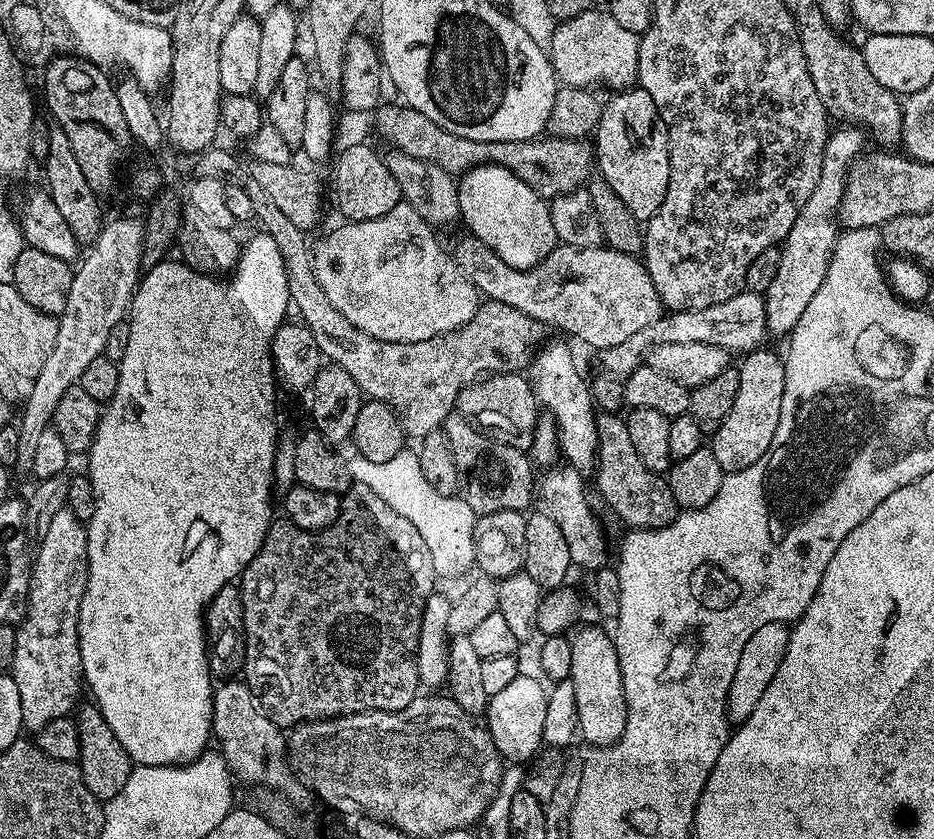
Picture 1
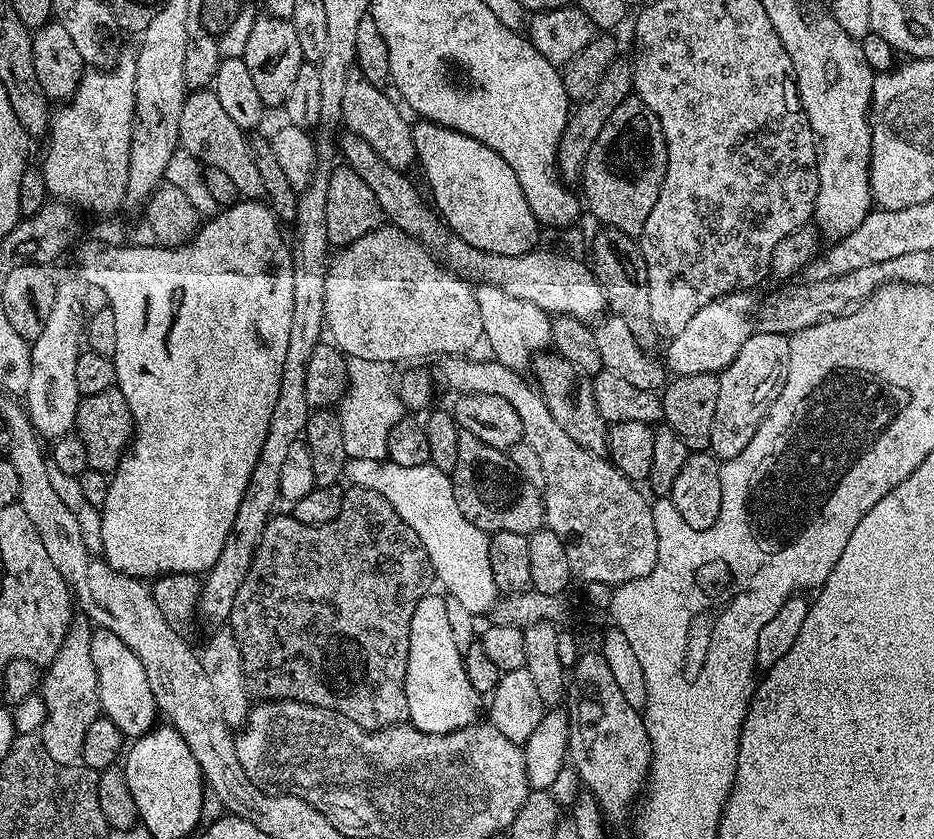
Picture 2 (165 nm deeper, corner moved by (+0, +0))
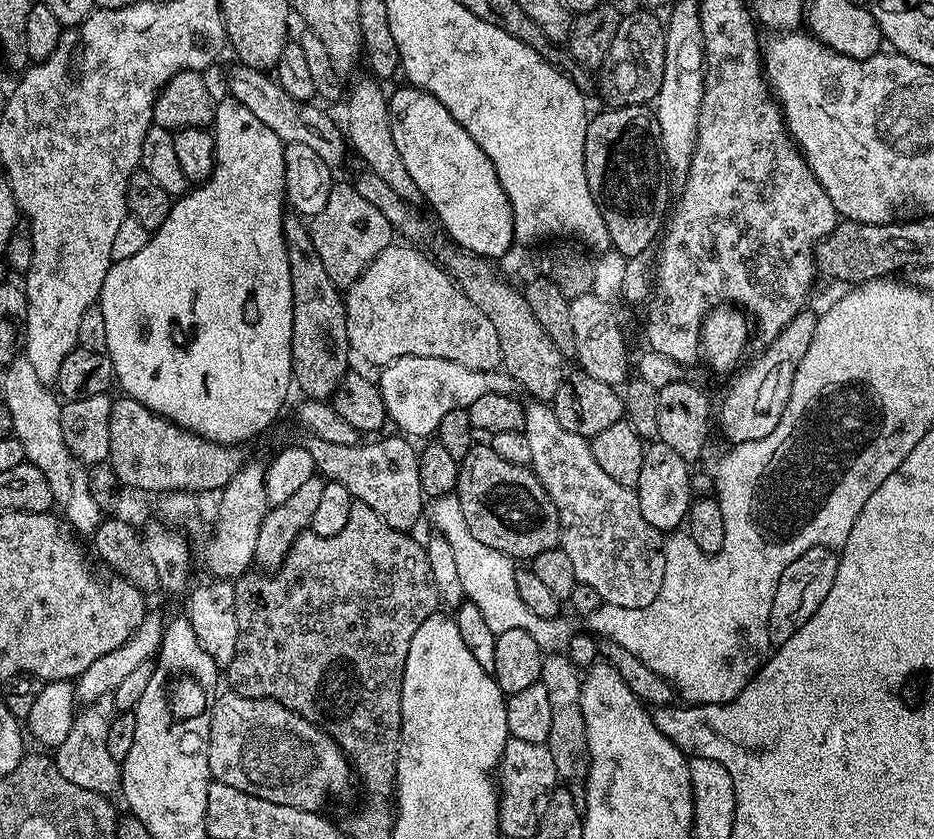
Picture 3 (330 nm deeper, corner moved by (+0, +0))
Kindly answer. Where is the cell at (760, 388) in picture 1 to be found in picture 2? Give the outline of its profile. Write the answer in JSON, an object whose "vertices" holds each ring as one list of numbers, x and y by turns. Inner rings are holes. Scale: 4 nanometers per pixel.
{"vertices":[[753,331,750,338,742,344,742,350,726,366,723,372,719,373,718,382,718,407,714,410,714,426,710,426,710,451,717,460,723,462,730,458,738,458,746,446,750,446,750,438,758,430,758,426,766,418,770,406,778,398,782,386,786,382,786,370,790,366,790,339,782,334,770,334,769,332]]}

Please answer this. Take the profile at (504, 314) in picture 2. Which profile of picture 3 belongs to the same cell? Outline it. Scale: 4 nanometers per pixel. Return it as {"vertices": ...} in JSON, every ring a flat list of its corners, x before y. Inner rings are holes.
{"vertices":[[364,74,364,77,349,92,347,89,346,139,351,151,357,152,364,159,363,167,365,169,378,174,378,178,382,178,382,182,386,182,386,186,390,186,390,190,394,190,394,194,398,194,398,198,416,206,421,203,422,197,418,186,414,186,414,178,410,178,410,173,406,171,406,166,402,163,402,158,398,154,398,146,394,146,392,116,388,112,388,96,380,88,383,88,381,81]]}

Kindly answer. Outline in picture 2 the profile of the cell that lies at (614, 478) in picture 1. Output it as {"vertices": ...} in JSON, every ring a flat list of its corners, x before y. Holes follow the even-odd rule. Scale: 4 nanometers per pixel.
{"vertices":[[545,350,538,356,532,358,530,372,536,375,535,387,538,389,541,398,546,402,550,414,554,414,554,422,578,442,586,450,597,454,603,453,608,446,608,421,598,414,598,402,594,402,594,390,592,380,582,376,566,362,566,358,555,350]]}

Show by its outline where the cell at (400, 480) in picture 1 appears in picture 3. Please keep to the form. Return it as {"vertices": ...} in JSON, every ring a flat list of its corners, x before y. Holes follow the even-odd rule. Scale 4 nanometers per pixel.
{"vertices":[[437,496,431,501,430,516,432,524,439,535,450,542,454,550,454,559,458,562,458,578,462,578,462,590,465,597,486,617,490,630,505,632,506,630,526,630,534,642,538,642,540,651,545,654,560,654,565,651,570,638,577,632,577,625,572,625,565,618,547,620,538,618,538,614,530,614,530,609,522,603,518,594,518,585,515,584,517,565,512,557,502,554,498,550,490,550,483,542,478,542,474,534,470,534,470,526,466,526,466,517,462,515,462,506,457,496]]}

